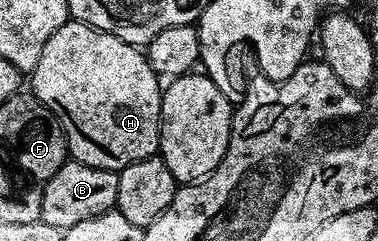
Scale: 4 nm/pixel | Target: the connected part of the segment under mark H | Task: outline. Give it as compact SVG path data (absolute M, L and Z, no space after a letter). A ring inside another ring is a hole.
M67 20L44 44L32 78L32 92L58 118L66 134L66 149L73 161L117 172L128 164L153 158L159 153L164 86L158 74L152 72L145 53L139 47L95 26Z

